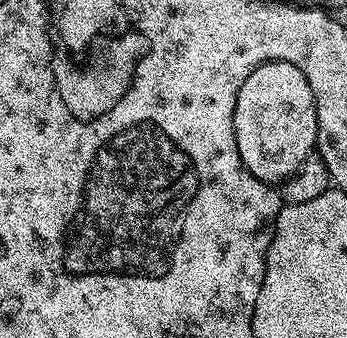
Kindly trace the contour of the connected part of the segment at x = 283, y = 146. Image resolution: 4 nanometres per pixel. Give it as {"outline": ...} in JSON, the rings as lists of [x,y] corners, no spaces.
{"outline":[[[283,60],[259,63],[237,92],[233,130],[241,162],[255,179],[280,184],[293,176],[315,151],[320,138],[315,98],[299,68]]]}

